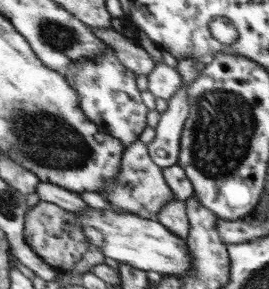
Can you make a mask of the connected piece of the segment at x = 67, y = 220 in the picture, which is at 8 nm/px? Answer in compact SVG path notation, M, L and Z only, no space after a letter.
M43 200L28 212L25 234L33 250L61 272L72 271L74 265L80 263L92 247L92 241L86 235L85 226L81 225L79 214Z

